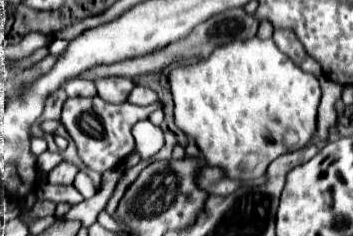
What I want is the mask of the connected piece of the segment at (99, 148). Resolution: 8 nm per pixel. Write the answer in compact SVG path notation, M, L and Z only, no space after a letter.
M99 96L97 98L67 98L67 102L63 104L61 122L67 128L69 136L73 138L77 146L77 154L85 162L85 166L95 172L105 172L117 166L119 162L123 162L125 154L133 150L135 146L135 140L131 134L133 124L139 120L145 120L157 108L159 104L149 104L149 106L135 106L129 102L109 104L109 102L103 102Z

